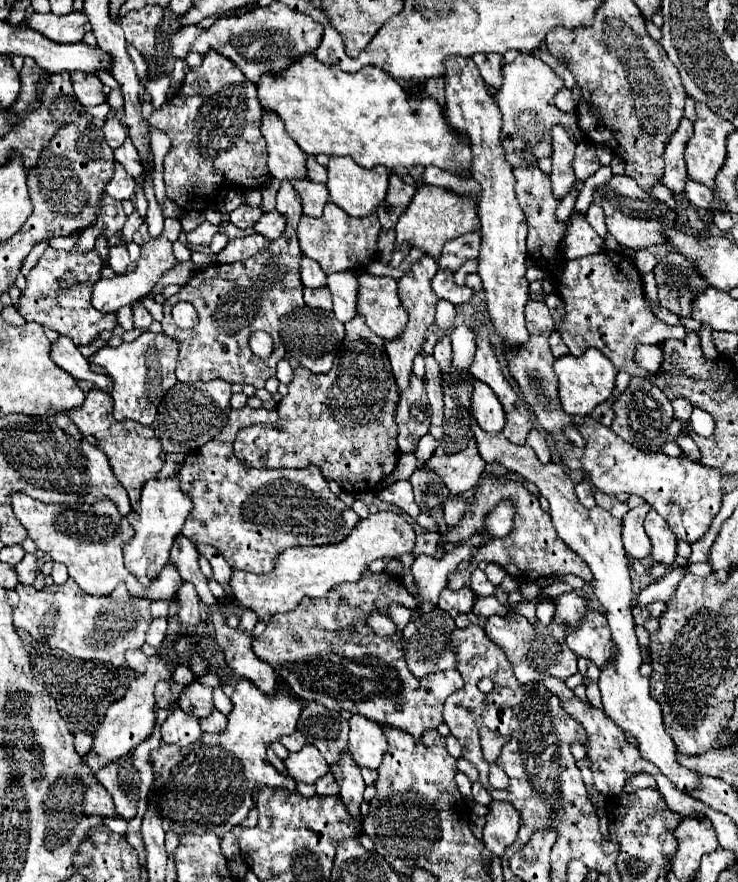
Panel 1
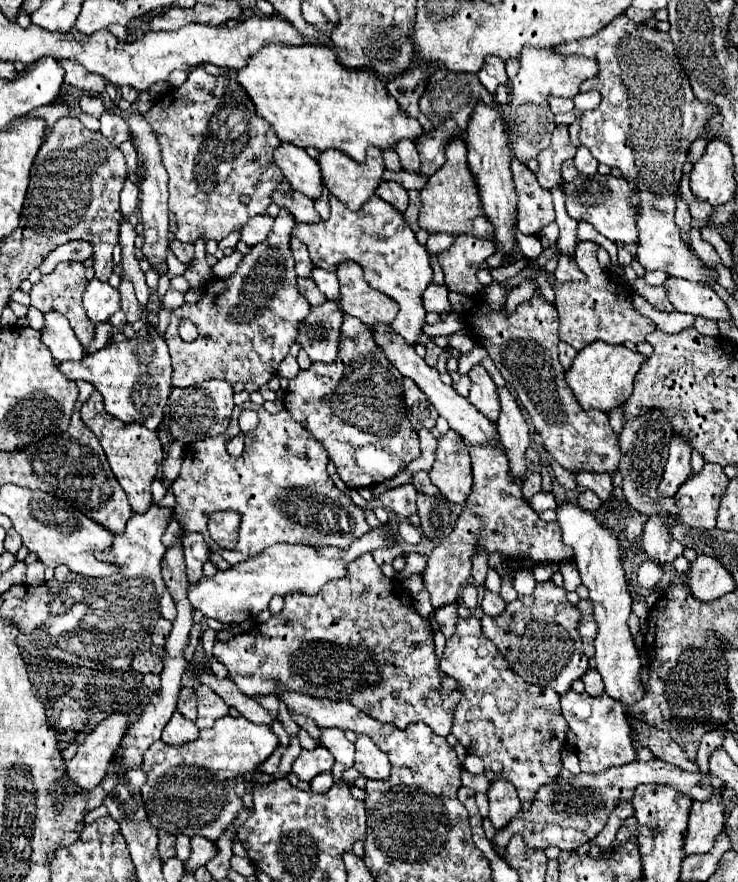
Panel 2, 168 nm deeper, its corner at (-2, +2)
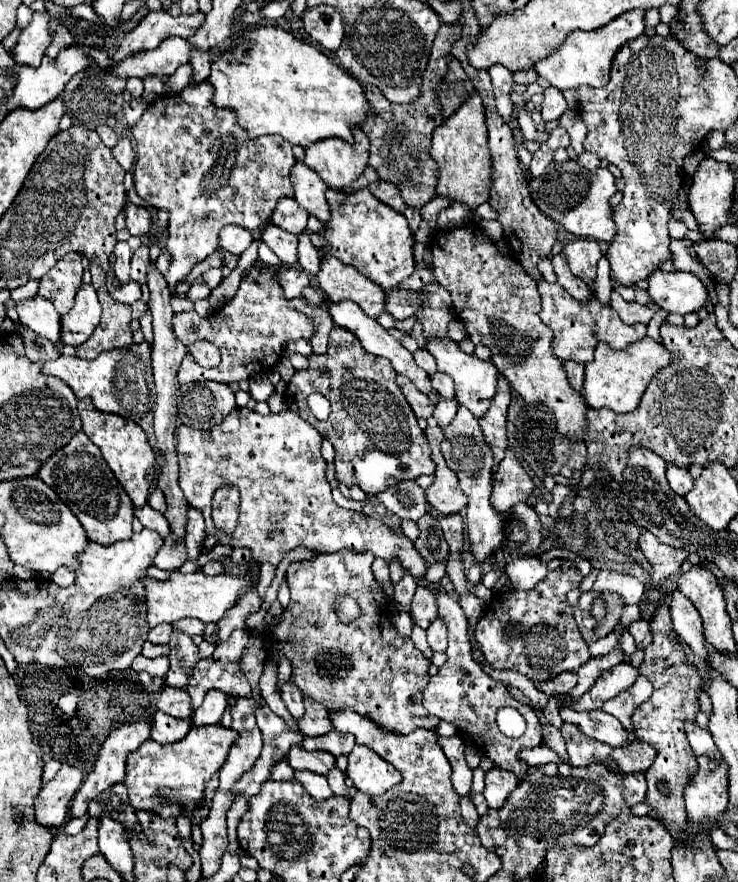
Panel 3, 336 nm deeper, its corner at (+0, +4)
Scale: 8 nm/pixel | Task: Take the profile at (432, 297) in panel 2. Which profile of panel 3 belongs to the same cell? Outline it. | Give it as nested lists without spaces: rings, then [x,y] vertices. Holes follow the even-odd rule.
[[[389,290],[385,298],[385,312],[391,314],[395,320],[405,320],[413,316],[423,304],[421,292],[409,292],[409,290]]]

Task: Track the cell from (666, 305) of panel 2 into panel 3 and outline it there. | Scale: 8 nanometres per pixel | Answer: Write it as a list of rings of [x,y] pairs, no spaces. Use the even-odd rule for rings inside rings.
[[[619,292],[611,294],[611,306],[617,310],[617,314],[621,316],[621,320],[627,326],[633,326],[633,324],[645,324],[647,326],[649,320],[653,318],[653,314],[659,310],[657,304],[651,304],[649,308],[641,308],[637,302],[625,302]]]

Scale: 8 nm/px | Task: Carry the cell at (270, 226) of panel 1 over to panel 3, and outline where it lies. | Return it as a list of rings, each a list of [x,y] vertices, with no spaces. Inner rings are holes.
[[[225,226],[219,232],[219,248],[235,256],[241,256],[251,242],[253,242],[253,234],[241,226]]]

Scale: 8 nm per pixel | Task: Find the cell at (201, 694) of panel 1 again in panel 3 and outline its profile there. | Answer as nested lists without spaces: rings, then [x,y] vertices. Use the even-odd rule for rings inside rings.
[[[165,686],[155,702],[155,708],[159,712],[165,712],[173,718],[191,718],[191,698],[185,690],[177,690],[171,686]]]

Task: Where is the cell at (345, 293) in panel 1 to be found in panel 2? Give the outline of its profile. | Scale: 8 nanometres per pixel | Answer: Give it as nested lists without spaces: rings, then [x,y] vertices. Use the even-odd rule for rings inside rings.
[[[315,268],[313,276],[315,284],[319,286],[319,290],[327,296],[327,300],[333,300],[333,302],[339,302],[341,300],[341,292],[339,292],[339,280],[333,272],[325,272],[321,268]]]

